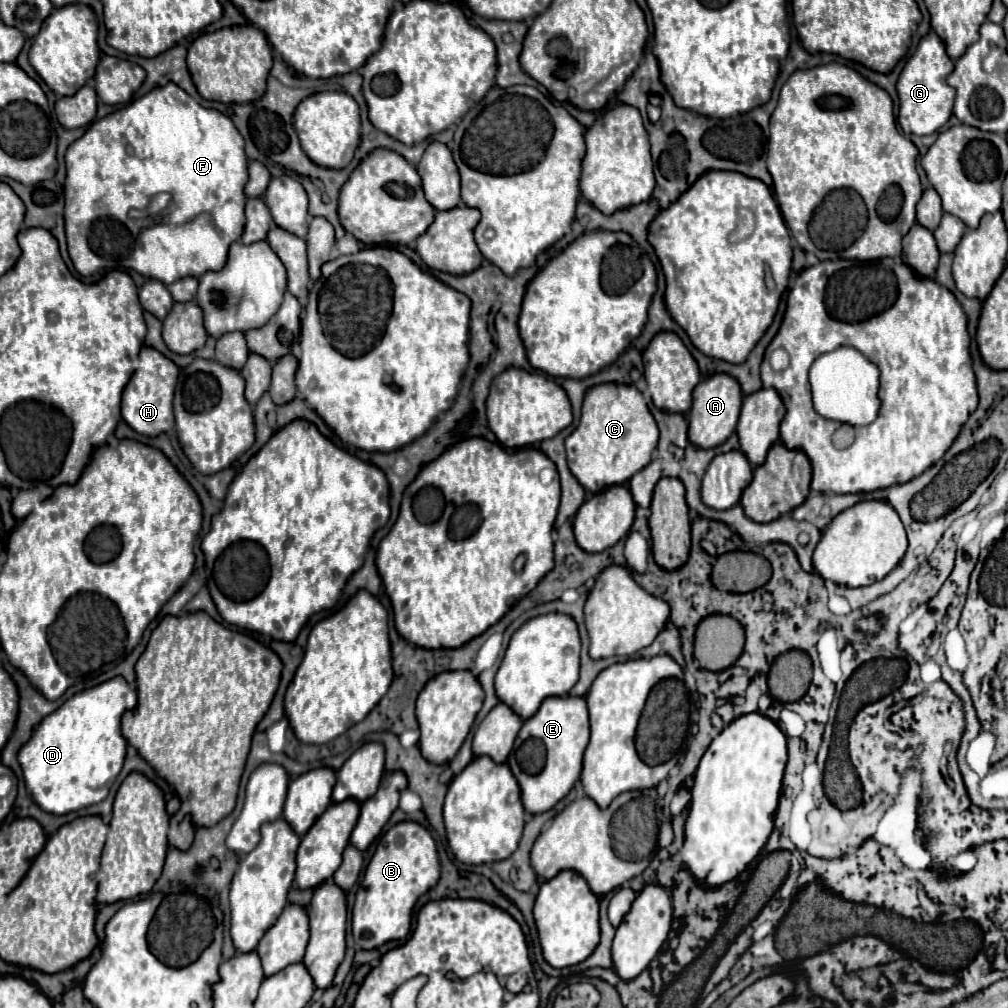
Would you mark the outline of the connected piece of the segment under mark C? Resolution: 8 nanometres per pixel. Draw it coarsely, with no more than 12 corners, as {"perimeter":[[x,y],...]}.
{"perimeter":[[595,385],[565,439],[591,493],[651,461],[657,423],[637,387]]}

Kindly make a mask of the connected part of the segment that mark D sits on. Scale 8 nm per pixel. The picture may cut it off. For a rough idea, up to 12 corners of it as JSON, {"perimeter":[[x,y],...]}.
{"perimeter":[[113,677],[75,693],[19,751],[43,811],[107,797],[137,691]]}

